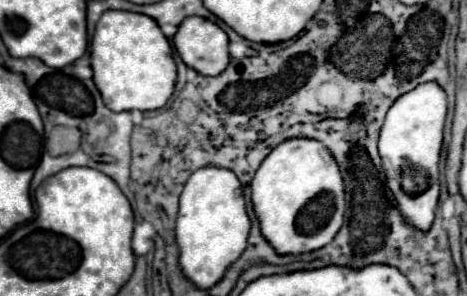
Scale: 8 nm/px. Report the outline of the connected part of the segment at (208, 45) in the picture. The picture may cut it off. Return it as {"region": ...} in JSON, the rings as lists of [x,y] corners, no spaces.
{"region":[[[201,16],[185,18],[173,36],[173,44],[181,60],[203,76],[219,76],[229,64],[227,34]]]}

